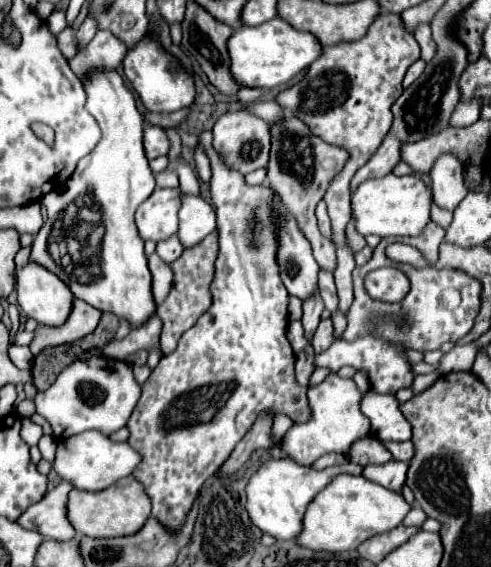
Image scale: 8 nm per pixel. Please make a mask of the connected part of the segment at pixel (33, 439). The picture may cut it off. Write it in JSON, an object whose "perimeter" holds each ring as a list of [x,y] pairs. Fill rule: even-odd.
{"perimeter":[[[21,416],[21,438],[23,438],[29,446],[35,446],[41,436],[43,436],[41,426],[37,426],[29,416]]]}

